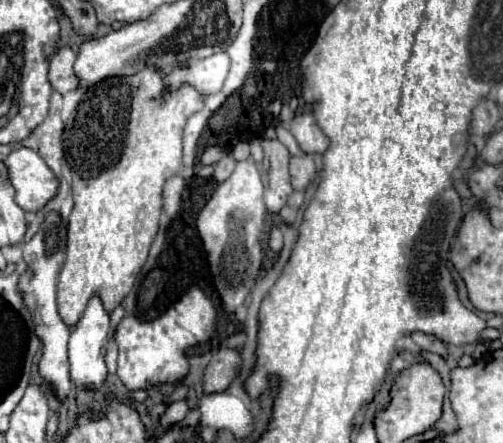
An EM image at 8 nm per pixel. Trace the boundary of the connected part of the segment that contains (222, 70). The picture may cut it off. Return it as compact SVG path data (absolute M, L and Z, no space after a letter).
M215 53L211 57L199 59L195 63L191 63L189 67L179 67L173 69L165 75L165 81L171 87L177 87L181 83L191 83L199 93L203 95L211 95L211 93L219 93L227 75L229 75L229 67L231 67L231 59L227 53Z

